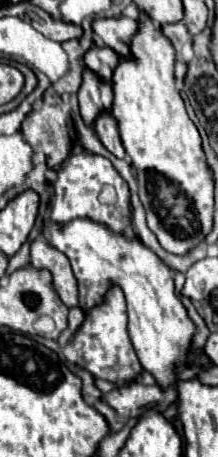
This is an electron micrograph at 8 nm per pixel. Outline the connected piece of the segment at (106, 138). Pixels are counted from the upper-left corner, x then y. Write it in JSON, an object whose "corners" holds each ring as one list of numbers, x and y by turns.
{"corners":[[108,112,100,114,94,122,94,132,100,138,100,142,106,146,106,150,110,150,116,158,126,158,124,146,120,142,118,126,116,126,116,120,112,118,112,114,108,114]]}

